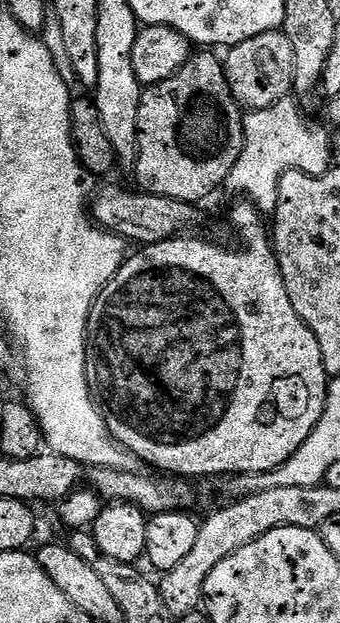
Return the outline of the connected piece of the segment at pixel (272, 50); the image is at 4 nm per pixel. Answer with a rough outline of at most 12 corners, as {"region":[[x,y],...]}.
{"region":[[282,29],[226,51],[244,111],[292,93],[293,44]]}

